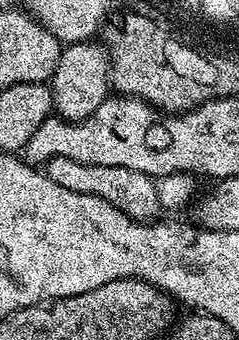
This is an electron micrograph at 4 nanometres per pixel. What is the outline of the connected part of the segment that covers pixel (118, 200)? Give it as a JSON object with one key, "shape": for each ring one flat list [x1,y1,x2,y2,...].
{"shape":[[52,156,46,162,46,172,50,179,54,179,54,183,58,183,58,187,70,187,70,191,86,195,98,195,98,199,106,199,127,217,132,217,138,222,151,222,161,212,156,190,157,182,142,171,130,171,130,167,106,167,79,162,76,158]]}

